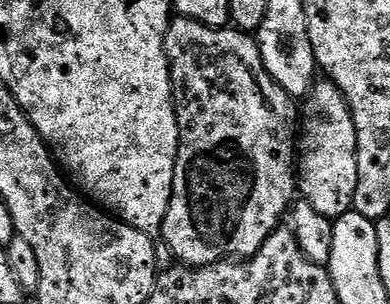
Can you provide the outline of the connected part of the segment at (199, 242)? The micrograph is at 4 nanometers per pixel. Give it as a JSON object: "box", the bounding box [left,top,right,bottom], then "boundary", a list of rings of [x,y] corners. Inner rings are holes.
{"box":[159,16,298,266],"boundary":[[[176,16],[168,23],[164,47],[166,48],[166,60],[168,61],[170,76],[172,77],[172,102],[176,105],[180,143],[176,153],[170,208],[166,208],[166,220],[159,228],[159,237],[164,237],[165,244],[172,249],[172,254],[176,257],[173,259],[186,266],[209,266],[215,262],[225,260],[251,258],[253,254],[258,252],[258,248],[262,248],[262,244],[266,244],[266,240],[275,230],[281,229],[280,217],[283,214],[285,217],[289,213],[290,207],[298,194],[297,103],[272,79],[270,72],[266,72],[266,68],[262,64],[260,49],[255,37],[251,34],[244,34],[241,30],[235,28],[198,24],[189,18]]]}

